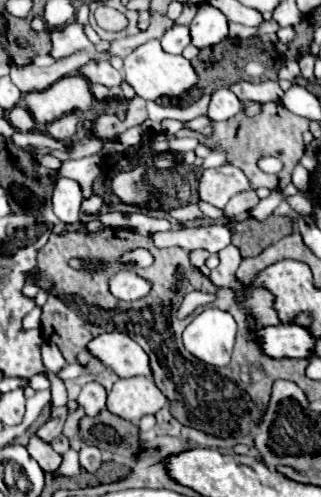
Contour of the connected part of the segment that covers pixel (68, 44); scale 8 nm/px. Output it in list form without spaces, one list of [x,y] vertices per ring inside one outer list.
[[[72,22],[72,24],[64,24],[62,28],[50,28],[48,30],[50,38],[52,38],[52,50],[50,50],[50,56],[60,60],[60,58],[66,58],[78,50],[88,50],[92,48],[92,42],[86,40],[84,32],[82,32],[82,26],[78,22]]]

